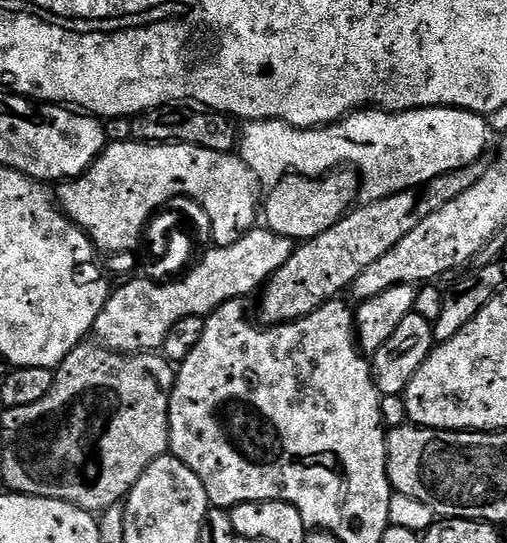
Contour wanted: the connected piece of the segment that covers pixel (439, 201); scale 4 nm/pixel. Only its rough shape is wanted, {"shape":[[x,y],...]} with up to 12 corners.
{"shape":[[478,161],[354,206],[294,246],[265,325],[307,317],[483,177]]}

